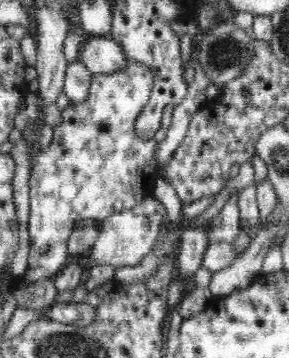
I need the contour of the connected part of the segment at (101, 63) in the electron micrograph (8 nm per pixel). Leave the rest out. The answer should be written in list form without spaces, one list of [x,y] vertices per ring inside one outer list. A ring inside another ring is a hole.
[[[110,35],[88,39],[79,51],[79,61],[93,73],[116,73],[126,67],[127,55],[122,46]]]

